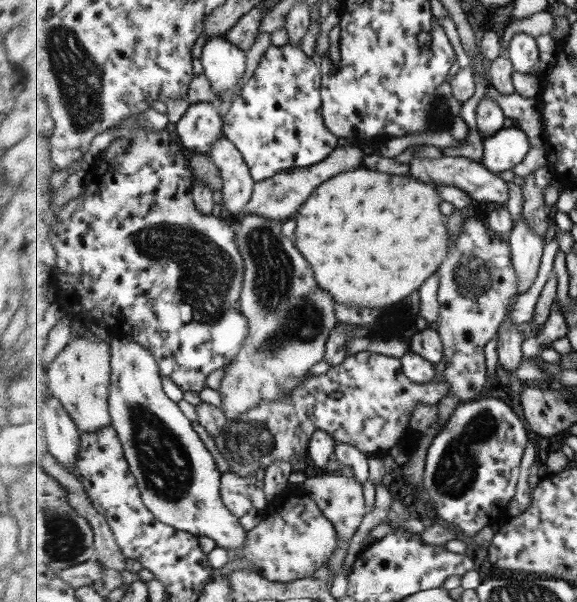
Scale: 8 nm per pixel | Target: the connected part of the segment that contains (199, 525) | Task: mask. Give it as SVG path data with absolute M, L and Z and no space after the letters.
M122 336L113 345L113 373L109 391L109 410L111 425L116 429L123 447L129 468L136 476L141 488L142 499L146 507L162 520L162 523L182 531L213 539L224 549L234 550L237 557L232 563L227 562L223 567L213 569L210 580L216 576L230 575L234 571L248 570L245 561L246 529L239 526L238 516L226 507L221 496L221 475L214 461L214 455L206 449L202 439L192 427L192 421L180 411L178 402L172 401L162 389L161 367L150 349L142 347L137 340Z

